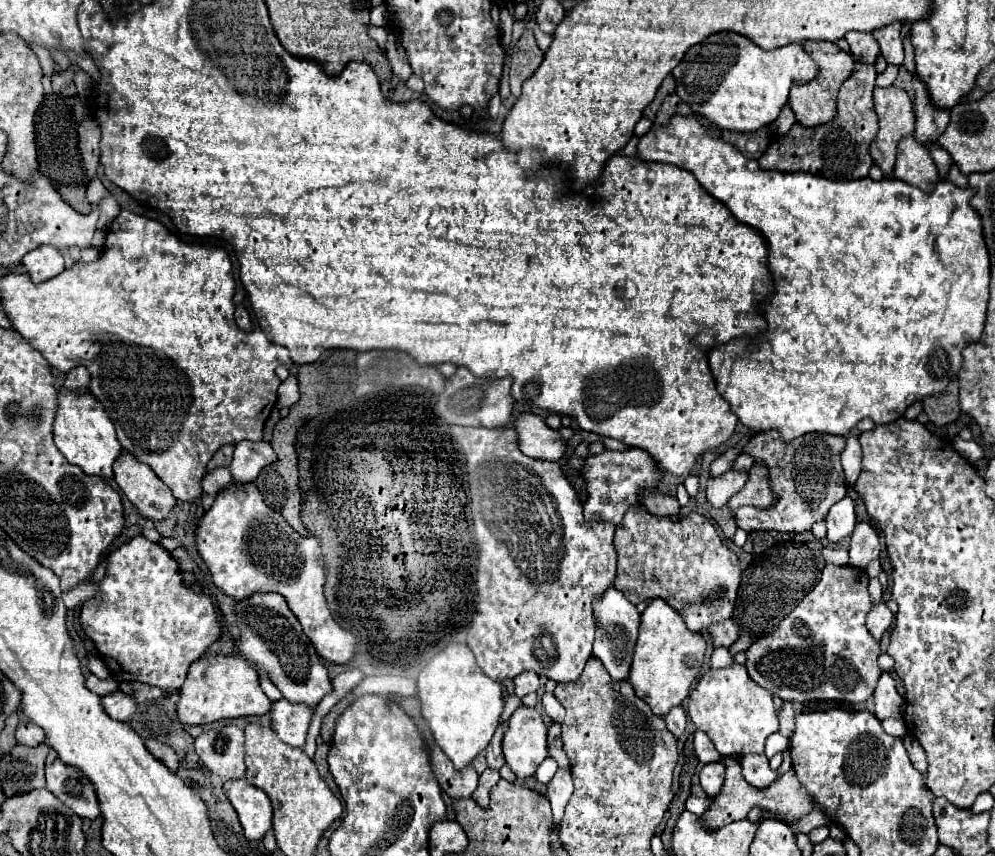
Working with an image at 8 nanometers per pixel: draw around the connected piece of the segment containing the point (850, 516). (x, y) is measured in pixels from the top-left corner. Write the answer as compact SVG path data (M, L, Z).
M845 496L837 504L833 504L825 518L825 524L827 524L827 540L829 542L839 542L839 540L851 536L851 532L857 524L853 500L849 496Z

